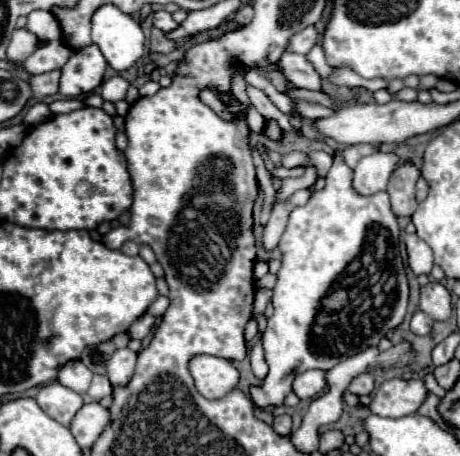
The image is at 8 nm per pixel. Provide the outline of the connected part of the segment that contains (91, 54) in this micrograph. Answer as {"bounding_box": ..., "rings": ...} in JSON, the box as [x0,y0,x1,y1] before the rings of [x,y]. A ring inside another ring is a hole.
{"bounding_box":[60,44,106,98],"rings":[[[96,44],[72,50],[70,60],[62,66],[60,94],[76,98],[80,94],[94,92],[102,84],[106,66],[106,58]]]}

